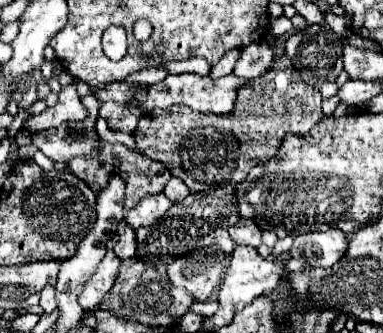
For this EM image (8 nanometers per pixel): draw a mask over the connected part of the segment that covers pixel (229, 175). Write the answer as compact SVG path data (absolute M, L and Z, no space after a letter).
M287 56L275 58L273 68L265 76L255 78L245 88L241 88L235 108L237 110L229 114L193 112L189 108L185 110L167 108L167 110L153 110L149 114L141 114L139 126L133 134L137 142L137 150L151 160L163 162L163 166L167 166L167 170L173 176L181 178L191 192L205 192L217 186L227 186L227 184L235 186L243 182L251 172L251 168L265 164L271 156L277 154L281 140L287 132L305 134L323 116L319 88L303 82L299 74L295 74L295 68L291 66L291 60Z

